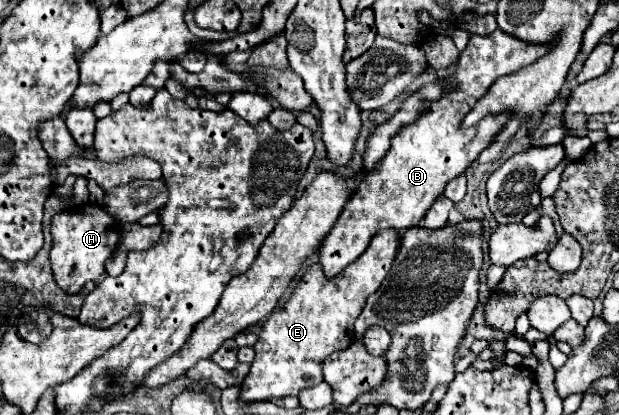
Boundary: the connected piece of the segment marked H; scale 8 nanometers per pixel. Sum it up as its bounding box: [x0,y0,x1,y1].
[50,204,120,294]

